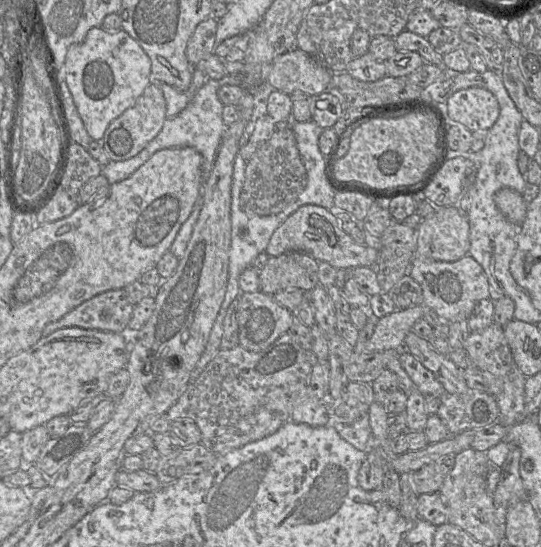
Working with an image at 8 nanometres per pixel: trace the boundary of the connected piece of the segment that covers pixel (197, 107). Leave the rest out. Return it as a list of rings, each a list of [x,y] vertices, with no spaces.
[[[226,74],[223,78],[208,79],[198,90],[191,102],[176,116],[167,117],[160,132],[153,138],[138,154],[123,160],[110,160],[102,168],[102,174],[107,178],[109,184],[122,181],[131,176],[142,166],[156,151],[174,147],[192,147],[202,156],[202,184],[213,166],[217,149],[221,142],[226,125],[222,118],[224,104],[218,97],[218,90],[224,85],[240,85],[243,83],[243,76]]]

